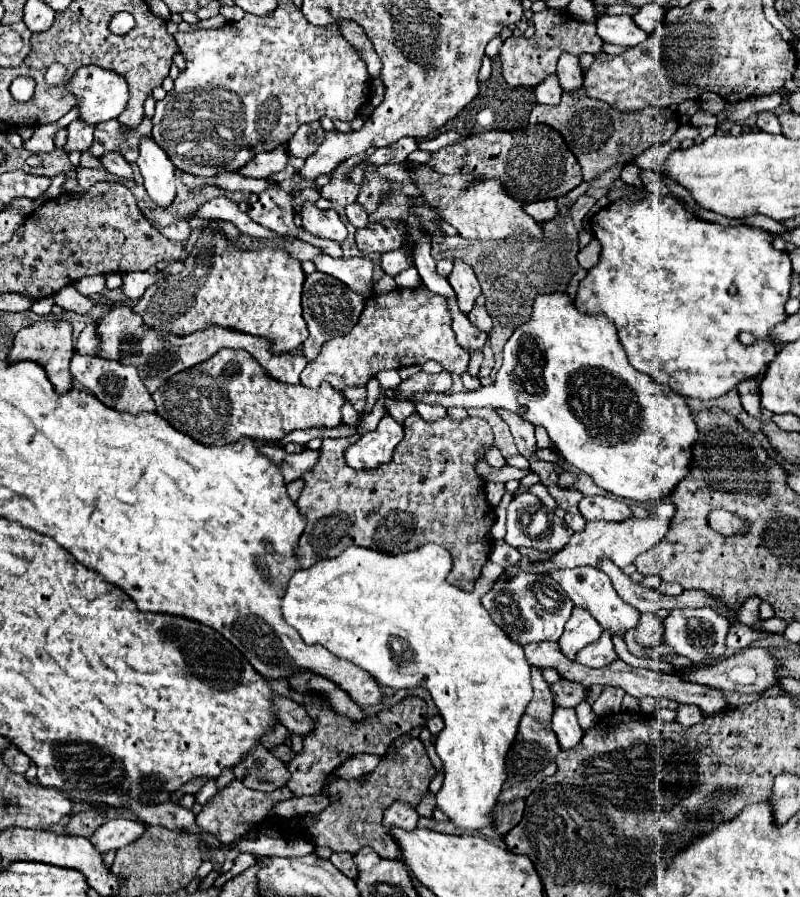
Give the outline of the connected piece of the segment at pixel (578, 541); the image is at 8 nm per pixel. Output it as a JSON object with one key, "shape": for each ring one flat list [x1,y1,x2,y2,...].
{"shape":[[669,499,659,501,653,511,653,515,649,519,627,519,621,523,607,523,607,521,589,521,585,531,581,533,573,533,573,537,569,539,569,543,551,559,547,561,537,561,537,563,529,563,529,567,525,571,531,571,535,575,547,575,555,569,567,569,567,567,581,567,581,565,589,565,589,567,599,567,601,559,611,559,617,567,625,567,629,563,635,561,637,555,649,551,669,529,669,521,675,513,675,507]]}

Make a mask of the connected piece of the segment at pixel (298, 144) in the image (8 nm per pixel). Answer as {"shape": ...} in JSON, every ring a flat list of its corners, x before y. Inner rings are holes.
{"shape":[[319,121,305,123,287,141,287,155,307,159,317,151,317,147,323,143,323,139,325,139,325,131]]}

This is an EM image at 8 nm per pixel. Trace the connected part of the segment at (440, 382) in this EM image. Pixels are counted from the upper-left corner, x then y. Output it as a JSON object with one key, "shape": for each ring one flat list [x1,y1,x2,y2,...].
{"shape":[[425,371,401,381,395,389,395,397,399,397,401,401,417,395,417,393,447,393,451,389,453,381,451,381,451,373,443,371,437,375,429,375]]}

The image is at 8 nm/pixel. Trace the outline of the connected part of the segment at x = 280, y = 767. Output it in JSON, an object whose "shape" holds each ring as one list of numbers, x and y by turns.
{"shape":[[257,745,239,765,235,765,233,773,239,781,243,781,245,787,263,793,271,793,279,787,285,787,289,781,287,765,273,757,261,745]]}

